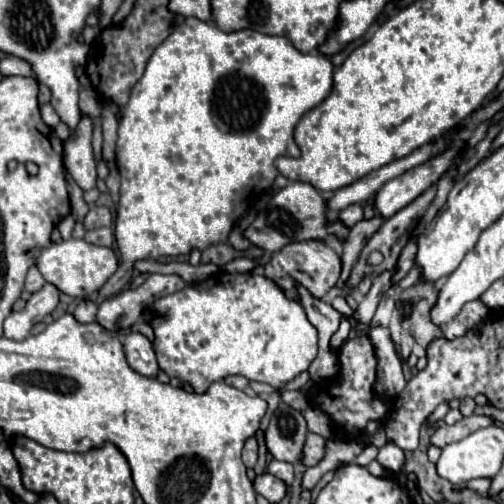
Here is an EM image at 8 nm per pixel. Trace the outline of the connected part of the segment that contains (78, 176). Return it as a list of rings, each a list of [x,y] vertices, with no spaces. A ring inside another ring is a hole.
[[[80,115],[74,135],[64,141],[64,165],[82,191],[96,187],[96,161],[92,153],[92,119]]]

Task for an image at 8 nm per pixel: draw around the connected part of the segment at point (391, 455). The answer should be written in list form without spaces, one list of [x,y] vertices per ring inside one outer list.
[[[388,443],[386,447],[380,449],[376,461],[390,473],[400,473],[400,469],[404,465],[404,451],[400,447],[396,447],[394,443]]]

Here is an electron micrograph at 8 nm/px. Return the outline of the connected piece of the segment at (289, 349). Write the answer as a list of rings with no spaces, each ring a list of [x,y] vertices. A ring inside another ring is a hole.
[[[216,273],[206,281],[186,285],[172,295],[156,299],[148,305],[148,311],[148,325],[154,329],[152,349],[160,371],[192,385],[196,393],[208,391],[212,383],[228,375],[244,375],[250,381],[284,387],[296,375],[304,373],[318,353],[318,331],[308,321],[300,301],[286,297],[284,289],[260,273]]]

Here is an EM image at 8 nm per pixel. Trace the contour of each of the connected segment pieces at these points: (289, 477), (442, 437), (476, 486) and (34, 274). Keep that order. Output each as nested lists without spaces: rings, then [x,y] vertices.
[[[272,461],[270,465],[268,465],[268,473],[272,473],[274,477],[278,477],[278,479],[282,479],[288,487],[292,485],[292,481],[294,481],[294,465],[292,463],[286,463],[286,461]]]
[[[470,415],[470,417],[464,417],[462,421],[454,423],[454,425],[440,425],[440,427],[436,427],[434,435],[430,437],[430,443],[440,447],[440,449],[444,449],[448,443],[460,441],[460,439],[468,437],[470,433],[474,433],[476,429],[482,429],[482,427],[488,427],[488,425],[492,425],[490,417]]]
[[[478,478],[473,479],[466,484],[463,485],[455,485],[455,489],[461,489],[463,487],[467,487],[468,489],[482,495],[486,495],[490,489],[492,479],[488,478]]]
[[[30,267],[30,271],[28,271],[28,275],[26,275],[26,291],[28,293],[36,293],[36,291],[40,291],[42,287],[44,287],[44,277],[40,275],[40,271],[36,269],[36,267]]]

